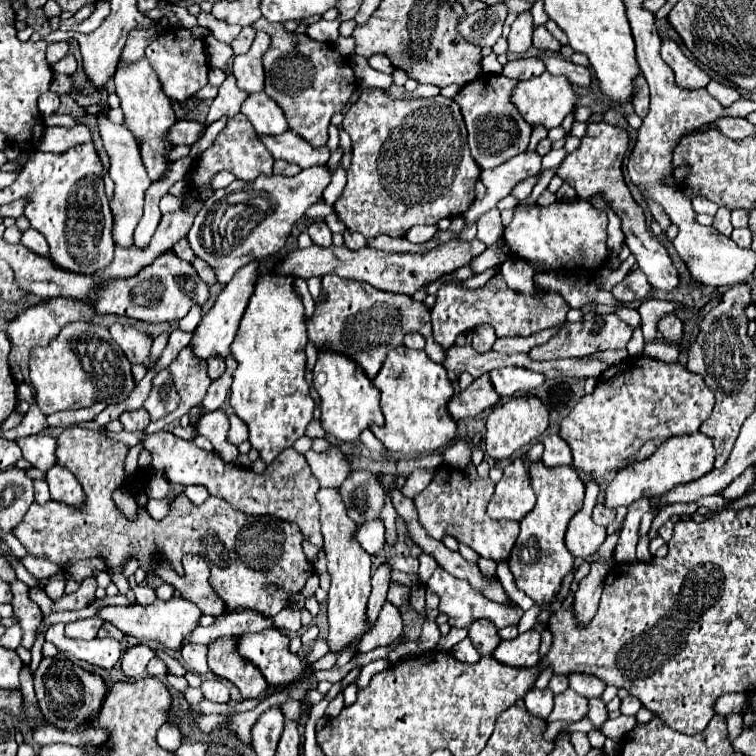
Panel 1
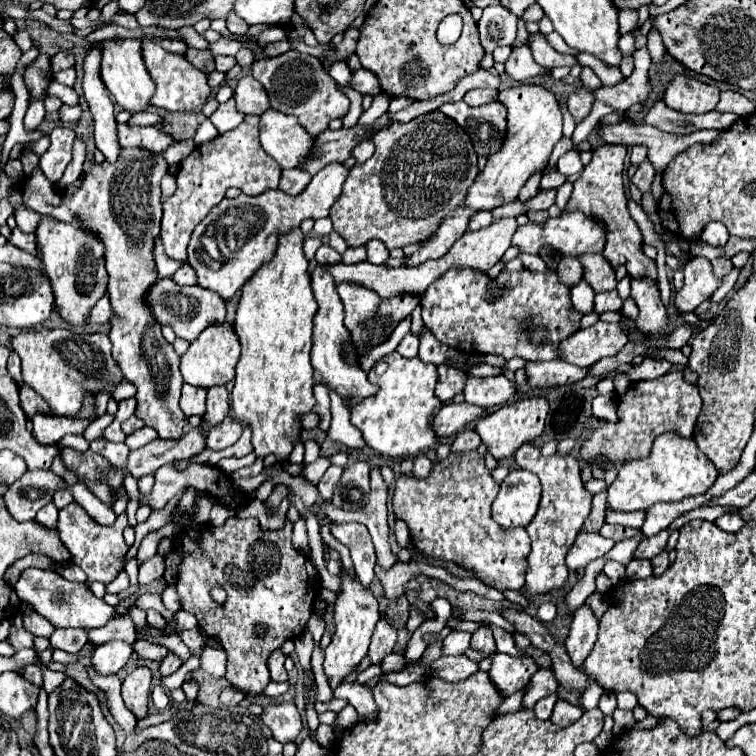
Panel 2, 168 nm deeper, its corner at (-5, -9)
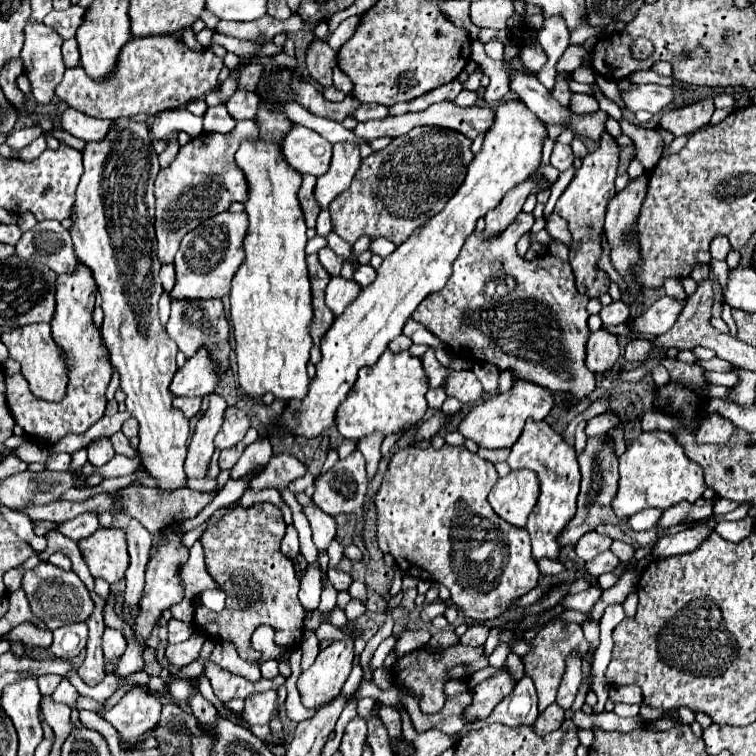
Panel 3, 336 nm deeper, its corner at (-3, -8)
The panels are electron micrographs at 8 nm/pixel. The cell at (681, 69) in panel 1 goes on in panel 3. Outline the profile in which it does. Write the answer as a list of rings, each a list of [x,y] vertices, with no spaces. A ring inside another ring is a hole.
[[[713,99],[697,101],[697,103],[691,103],[691,105],[683,105],[683,107],[665,111],[661,121],[659,121],[659,125],[679,137],[679,135],[697,131],[699,127],[707,125],[711,115],[713,115],[713,111],[715,111]]]

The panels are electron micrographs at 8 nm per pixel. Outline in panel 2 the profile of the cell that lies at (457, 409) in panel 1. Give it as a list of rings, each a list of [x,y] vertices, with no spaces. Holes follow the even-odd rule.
[[[447,402],[443,404],[443,408],[435,414],[433,418],[433,428],[437,436],[453,436],[459,430],[467,428],[471,422],[475,422],[485,410],[471,406],[467,402],[455,404],[455,402]]]

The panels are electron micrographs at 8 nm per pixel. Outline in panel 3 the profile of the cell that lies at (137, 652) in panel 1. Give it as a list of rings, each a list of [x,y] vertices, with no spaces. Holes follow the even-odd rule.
[[[131,687],[103,719],[119,731],[121,747],[127,749],[157,725],[161,707],[161,701],[153,699],[145,687]]]

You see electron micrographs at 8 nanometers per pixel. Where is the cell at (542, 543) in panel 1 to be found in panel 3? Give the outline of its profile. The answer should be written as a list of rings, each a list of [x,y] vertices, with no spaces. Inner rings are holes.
[[[531,421],[525,425],[521,437],[517,443],[511,447],[511,455],[507,459],[511,469],[531,469],[537,473],[541,481],[541,495],[535,505],[535,509],[529,515],[527,521],[527,531],[531,535],[531,547],[533,547],[533,557],[535,561],[541,559],[559,559],[561,553],[561,543],[557,541],[559,533],[567,527],[569,519],[573,519],[577,511],[577,491],[579,491],[579,467],[577,467],[577,457],[575,449],[563,441],[559,433],[555,433],[545,421]]]

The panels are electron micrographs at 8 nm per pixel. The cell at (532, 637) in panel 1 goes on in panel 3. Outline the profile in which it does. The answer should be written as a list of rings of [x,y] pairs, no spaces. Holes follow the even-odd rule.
[[[501,667],[493,677],[475,685],[473,687],[473,705],[465,711],[467,719],[469,721],[487,719],[491,715],[491,711],[495,709],[495,705],[501,703],[501,699],[513,691],[515,683],[517,683],[517,679],[511,677],[509,669]]]

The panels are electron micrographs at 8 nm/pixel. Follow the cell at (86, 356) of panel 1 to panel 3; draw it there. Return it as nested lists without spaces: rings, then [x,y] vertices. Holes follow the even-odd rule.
[[[47,323],[11,329],[1,335],[1,341],[7,345],[9,357],[21,363],[21,373],[29,381],[29,387],[35,397],[45,399],[45,401],[61,401],[65,397],[67,381],[69,381],[69,365],[67,365],[65,353],[53,341],[51,327]]]

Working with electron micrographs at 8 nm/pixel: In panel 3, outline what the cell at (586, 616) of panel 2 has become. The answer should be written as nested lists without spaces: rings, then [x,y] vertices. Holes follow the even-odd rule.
[[[573,651],[567,661],[565,661],[565,675],[561,679],[561,685],[559,685],[559,693],[557,693],[557,703],[563,707],[563,709],[569,709],[575,701],[575,695],[577,695],[577,689],[581,685],[581,679],[583,679],[583,673],[581,673],[581,663],[583,663],[583,657]]]

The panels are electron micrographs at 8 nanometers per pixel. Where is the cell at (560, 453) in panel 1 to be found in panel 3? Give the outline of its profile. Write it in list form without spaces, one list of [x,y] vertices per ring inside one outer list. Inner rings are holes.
[[[607,411],[607,413],[597,415],[597,417],[593,417],[593,419],[587,421],[585,435],[587,435],[587,437],[603,437],[603,435],[607,435],[609,429],[613,429],[617,423],[619,423],[619,417],[615,417],[611,411]]]

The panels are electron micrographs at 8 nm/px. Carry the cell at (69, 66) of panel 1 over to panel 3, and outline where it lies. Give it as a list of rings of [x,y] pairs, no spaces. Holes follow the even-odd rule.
[[[161,35],[161,37],[143,37],[143,39],[131,39],[123,51],[121,59],[117,63],[117,75],[109,83],[93,83],[83,71],[81,65],[67,69],[63,75],[63,81],[57,85],[55,93],[59,99],[63,99],[69,107],[83,111],[97,119],[119,119],[119,117],[131,117],[137,113],[145,115],[157,115],[161,111],[171,111],[189,105],[195,99],[205,97],[209,91],[213,91],[219,85],[219,71],[223,69],[223,59],[219,59],[209,47],[199,51],[191,51],[185,47],[183,41],[177,41],[173,35]]]

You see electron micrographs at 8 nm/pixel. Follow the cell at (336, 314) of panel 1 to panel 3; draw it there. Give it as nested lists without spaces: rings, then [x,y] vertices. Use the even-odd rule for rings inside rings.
[[[341,275],[331,277],[331,281],[325,289],[325,303],[335,315],[341,315],[345,311],[345,307],[357,299],[361,289],[363,287],[353,279],[343,279]]]

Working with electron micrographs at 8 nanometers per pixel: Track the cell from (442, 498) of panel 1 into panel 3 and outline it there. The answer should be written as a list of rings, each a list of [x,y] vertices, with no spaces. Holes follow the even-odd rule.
[[[443,445],[443,449],[399,449],[383,477],[375,497],[377,511],[377,541],[381,551],[391,553],[405,575],[439,581],[451,591],[451,601],[471,619],[495,619],[505,613],[513,599],[537,587],[539,567],[531,555],[527,529],[517,529],[505,523],[491,509],[487,495],[499,475],[493,463],[471,453],[467,447]]]

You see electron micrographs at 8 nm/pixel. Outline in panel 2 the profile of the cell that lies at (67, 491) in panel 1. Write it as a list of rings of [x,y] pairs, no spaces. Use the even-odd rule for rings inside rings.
[[[71,502],[69,506],[65,506],[63,510],[59,510],[59,524],[57,524],[57,532],[59,538],[63,540],[63,544],[67,546],[67,550],[71,552],[71,560],[83,568],[83,572],[89,576],[89,582],[103,582],[109,584],[117,578],[117,574],[123,570],[125,564],[125,554],[129,550],[129,546],[123,540],[123,530],[127,528],[127,516],[121,514],[115,524],[111,526],[101,526],[97,522],[93,522],[87,512],[77,504]]]

